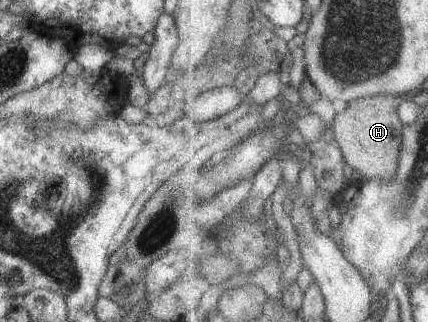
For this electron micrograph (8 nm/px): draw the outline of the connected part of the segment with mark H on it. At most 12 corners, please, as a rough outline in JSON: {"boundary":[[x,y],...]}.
{"boundary":[[403,96],[355,100],[331,137],[363,181],[396,178]]}

